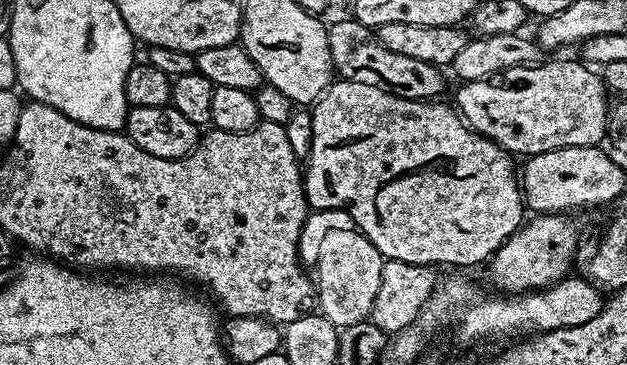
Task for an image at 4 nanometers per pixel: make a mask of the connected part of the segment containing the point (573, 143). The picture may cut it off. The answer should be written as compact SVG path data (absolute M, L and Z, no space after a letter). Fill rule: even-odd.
M553 57L550 63L546 61L538 61L532 65L524 67L512 67L506 71L502 71L500 75L495 75L487 79L471 79L460 84L461 88L457 91L457 100L455 106L462 119L469 124L473 130L478 131L483 137L493 140L494 143L509 152L514 157L528 157L530 155L538 155L539 153L547 153L556 147L596 147L602 140L606 138L607 132L605 126L609 120L609 109L611 106L610 96L607 94L605 83L601 80L600 74L592 66L586 65L584 62L573 59L557 59L561 57Z

